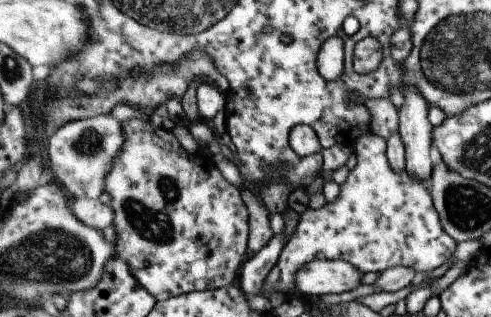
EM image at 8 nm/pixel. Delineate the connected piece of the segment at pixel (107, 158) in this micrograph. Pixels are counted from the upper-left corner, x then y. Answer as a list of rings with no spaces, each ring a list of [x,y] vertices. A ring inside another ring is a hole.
[[[109,114],[67,122],[48,137],[49,169],[73,200],[99,199],[106,191],[106,181],[121,156],[125,141],[122,121]]]

